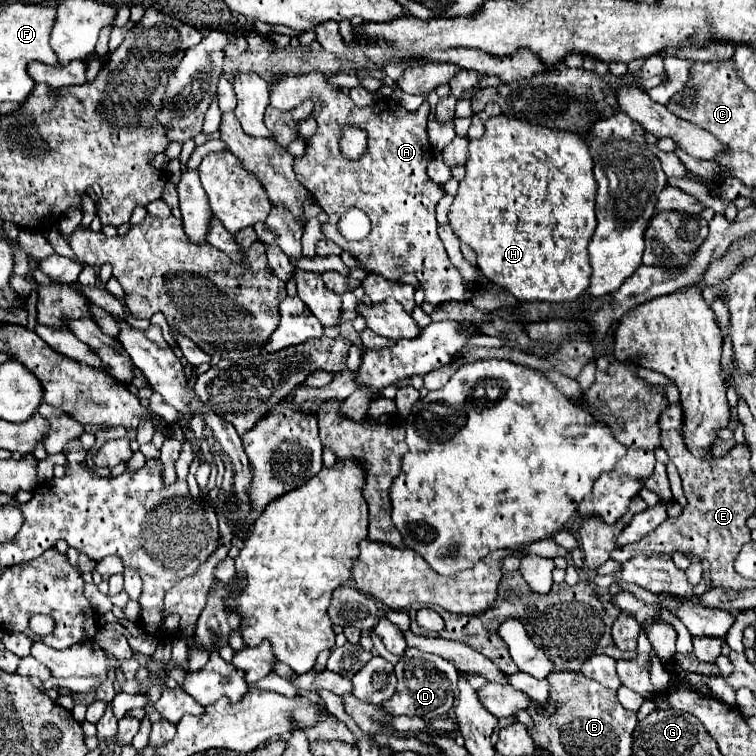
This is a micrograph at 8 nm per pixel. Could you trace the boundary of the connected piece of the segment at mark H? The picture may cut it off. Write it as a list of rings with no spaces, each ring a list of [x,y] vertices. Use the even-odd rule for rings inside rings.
[[[497,115],[485,121],[485,135],[481,139],[471,139],[469,141],[469,157],[465,163],[465,179],[459,183],[459,191],[455,195],[453,205],[449,207],[449,223],[457,237],[467,243],[475,253],[477,253],[477,267],[481,273],[495,285],[507,289],[509,293],[515,295],[519,301],[529,301],[529,299],[541,299],[547,303],[565,303],[565,301],[577,301],[585,289],[589,287],[589,255],[585,255],[585,247],[597,227],[595,219],[595,195],[597,195],[597,183],[593,177],[593,159],[589,155],[587,143],[583,137],[577,137],[573,131],[559,131],[559,129],[547,129],[541,125],[531,125],[519,119],[509,119],[505,115]]]

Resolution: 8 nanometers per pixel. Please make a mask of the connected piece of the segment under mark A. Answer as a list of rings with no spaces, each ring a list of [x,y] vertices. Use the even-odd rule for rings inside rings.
[[[315,71],[307,75],[287,75],[269,85],[269,101],[279,111],[289,111],[297,103],[301,103],[301,99],[313,99],[313,103],[317,105],[317,111],[313,113],[317,121],[317,133],[307,141],[305,155],[295,159],[293,169],[297,171],[297,179],[301,181],[301,185],[305,185],[305,189],[315,197],[321,209],[325,209],[325,213],[329,215],[327,223],[321,227],[323,235],[335,241],[341,249],[349,251],[357,259],[359,267],[367,273],[377,273],[385,279],[399,279],[399,275],[403,273],[415,273],[424,289],[425,301],[431,305],[439,305],[447,301],[469,301],[473,287],[463,277],[459,277],[459,271],[449,261],[447,251],[437,235],[435,205],[445,195],[445,191],[441,185],[433,183],[427,175],[427,163],[431,161],[431,151],[433,151],[427,139],[427,117],[431,113],[431,105],[423,101],[423,105],[417,111],[407,111],[395,99],[389,97],[389,99],[379,99],[369,107],[355,107],[349,95],[345,95],[337,87],[331,87],[325,81],[325,75],[315,73]],[[345,123],[357,123],[359,127],[365,127],[365,131],[369,133],[367,153],[359,161],[353,161],[353,163],[349,163],[347,159],[341,159],[341,151],[337,149],[337,139]],[[347,207],[359,207],[369,215],[373,227],[367,239],[347,241],[337,233],[337,221],[345,213]]]

